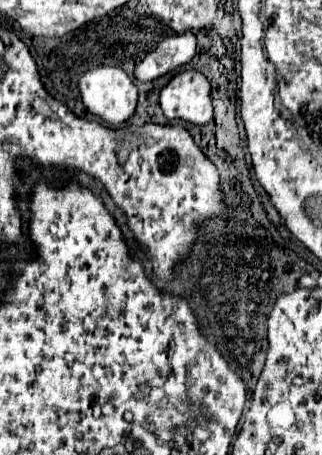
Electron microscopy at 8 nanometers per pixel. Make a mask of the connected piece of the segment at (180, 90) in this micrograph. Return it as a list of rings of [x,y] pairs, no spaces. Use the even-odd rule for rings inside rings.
[[[198,70],[178,72],[160,92],[160,108],[168,120],[206,126],[212,120],[210,84]]]

